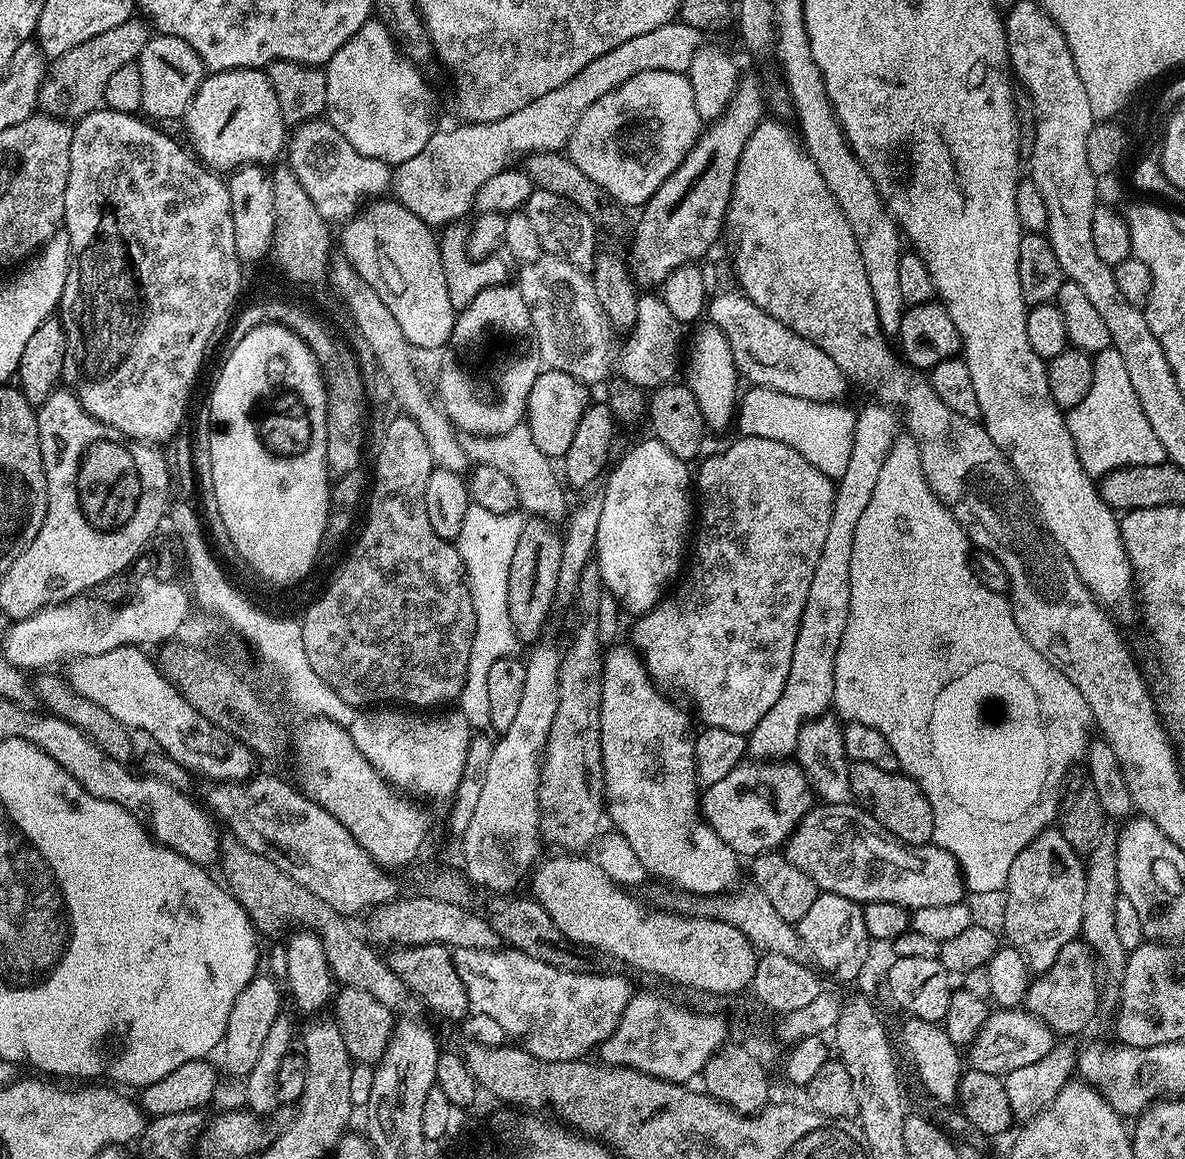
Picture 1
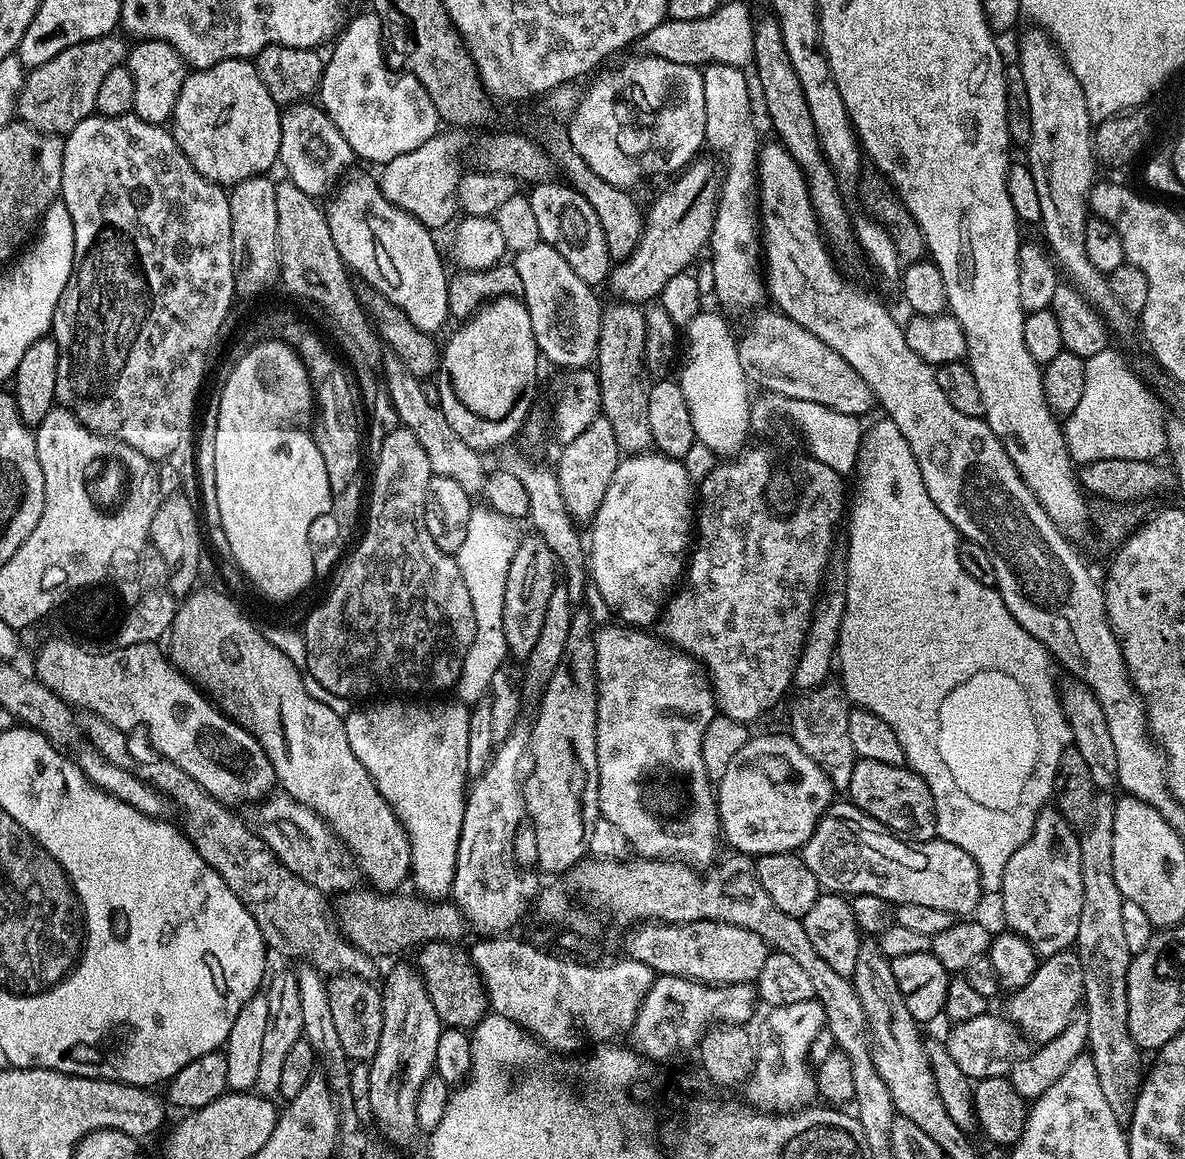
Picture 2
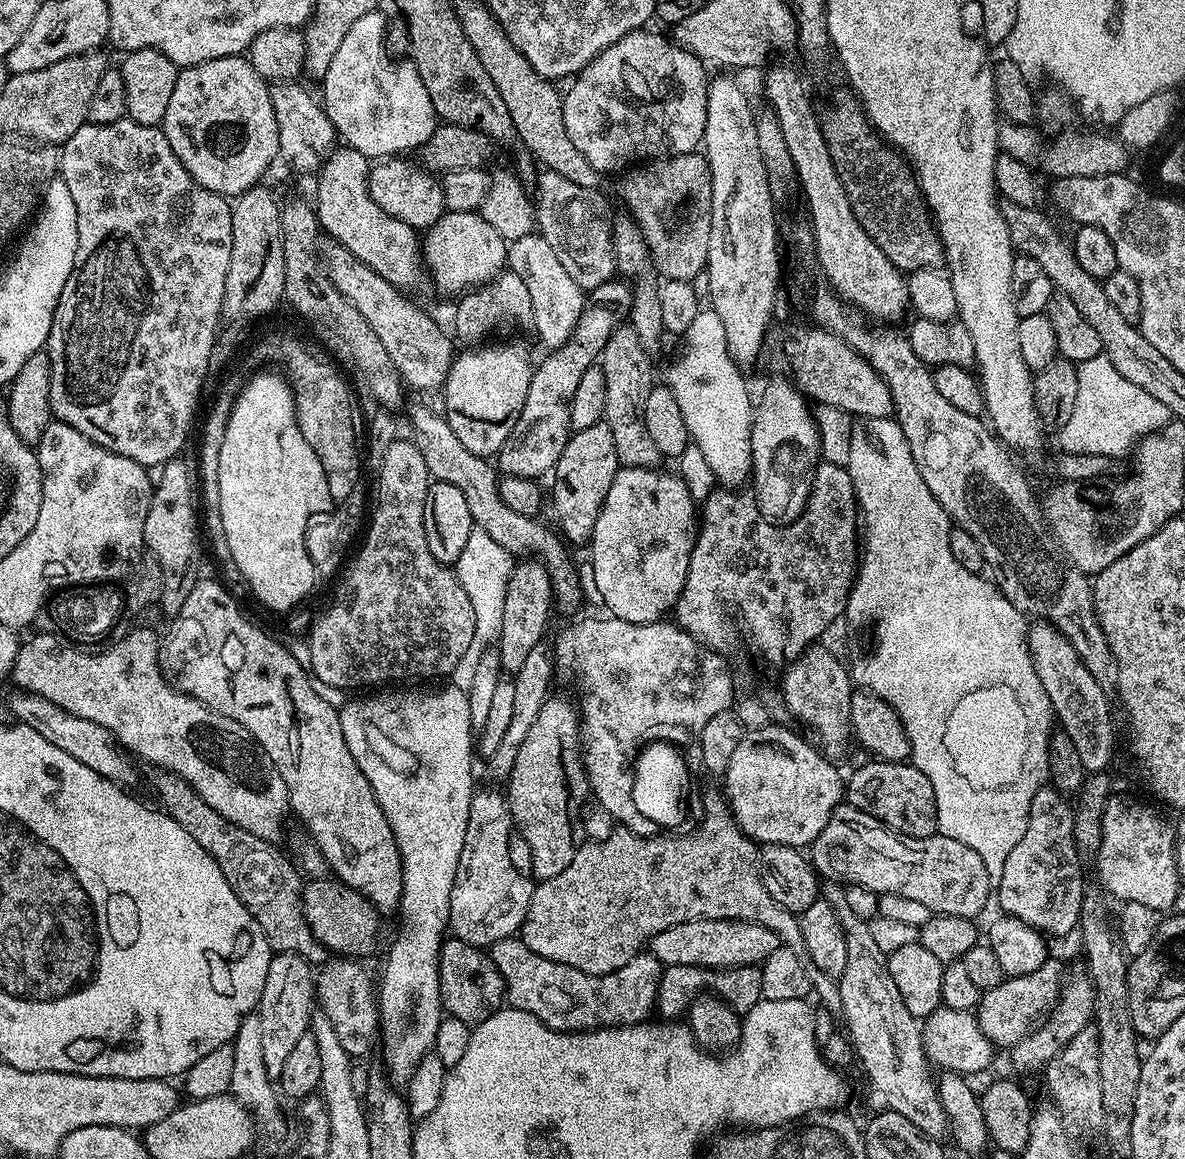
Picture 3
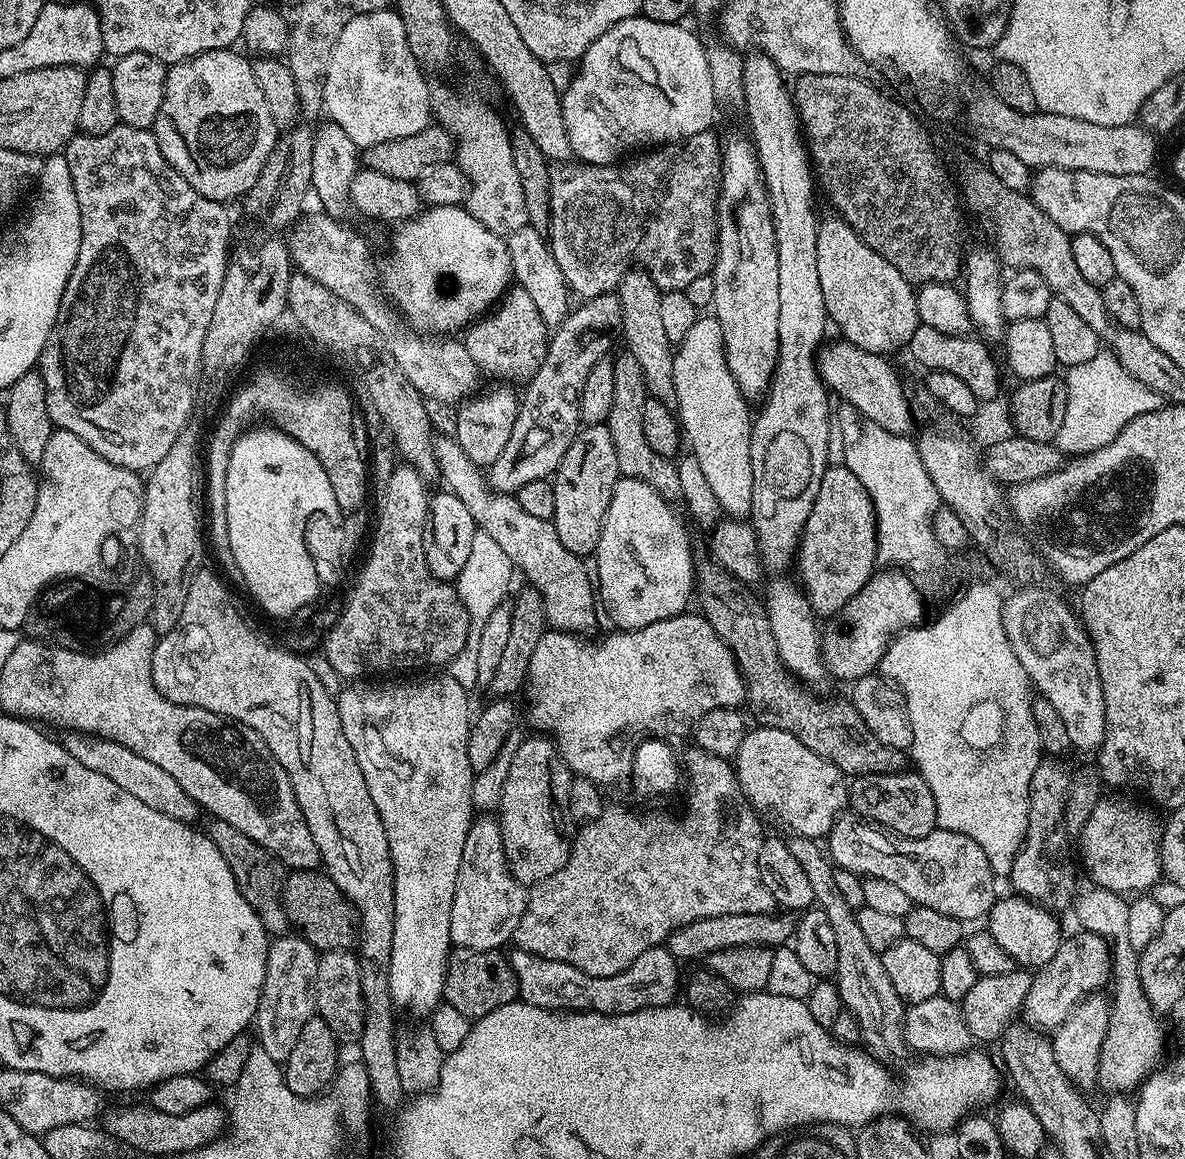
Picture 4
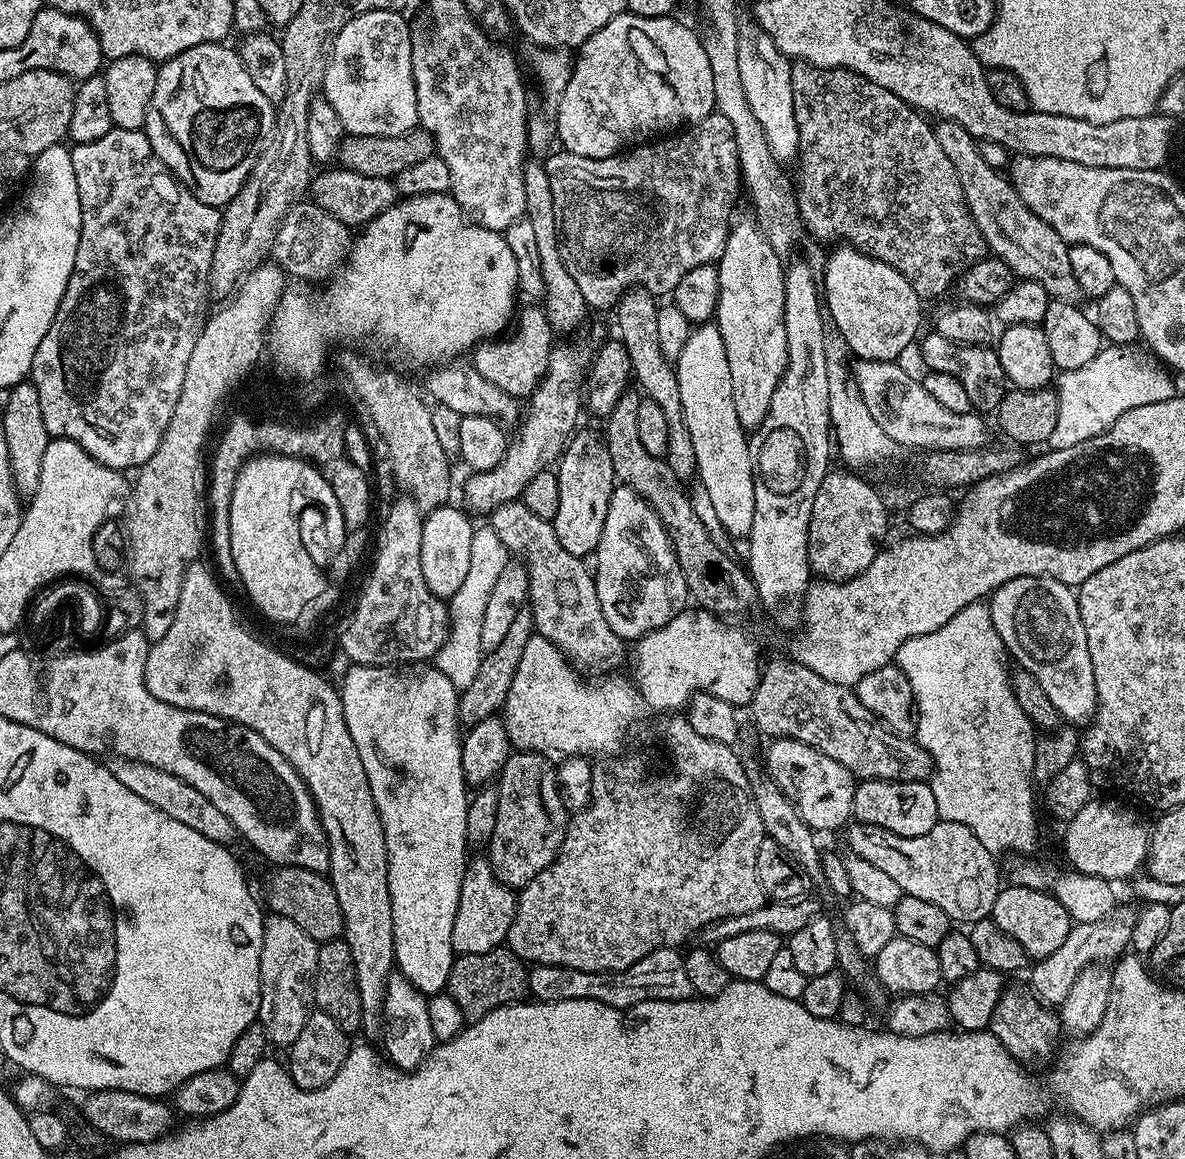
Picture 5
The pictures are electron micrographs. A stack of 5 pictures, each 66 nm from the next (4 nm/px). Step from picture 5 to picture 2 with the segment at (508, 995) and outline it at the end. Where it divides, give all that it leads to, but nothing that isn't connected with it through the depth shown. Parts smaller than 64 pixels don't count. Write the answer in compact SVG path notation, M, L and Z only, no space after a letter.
M433 942L423 949L428 965L422 968L428 996L434 1002L441 1025L471 1030L477 1028L489 1015L490 1003L484 980L474 966L469 949L456 942Z

